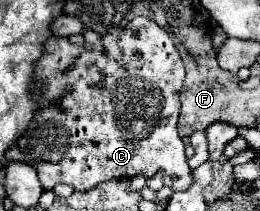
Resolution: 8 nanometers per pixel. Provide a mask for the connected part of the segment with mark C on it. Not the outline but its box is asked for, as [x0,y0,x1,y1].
[18,17,192,191]

